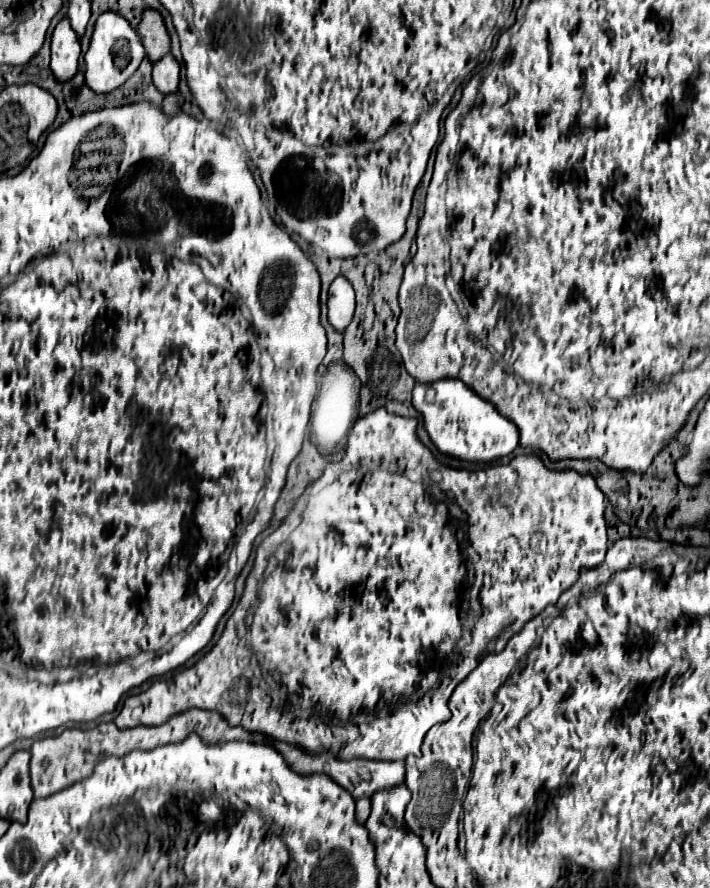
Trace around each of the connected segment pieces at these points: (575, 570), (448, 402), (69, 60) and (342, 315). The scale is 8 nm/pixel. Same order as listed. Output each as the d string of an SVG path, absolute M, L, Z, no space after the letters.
M521 455L512 458L508 465L494 465L484 471L442 469L440 491L450 499L452 507L458 507L452 509L452 521L468 525L469 542L486 567L484 585L480 589L480 615L502 619L504 629L510 629L510 637L532 617L542 613L546 605L556 603L558 597L578 581L580 569L594 569L606 557L606 505L602 491L590 475L580 475L576 471L548 471L537 455Z
M440 379L432 385L416 385L412 405L422 415L424 429L436 449L444 455L466 461L492 461L510 455L518 447L518 429L512 421L502 417L496 407L480 399L472 389L456 379Z
M62 19L54 33L52 33L52 59L50 69L56 77L56 81L64 83L72 79L78 73L78 59L80 59L80 43L76 39L76 33L70 27L68 19Z
M336 277L330 285L328 297L328 319L336 331L344 331L354 317L354 289L344 277Z

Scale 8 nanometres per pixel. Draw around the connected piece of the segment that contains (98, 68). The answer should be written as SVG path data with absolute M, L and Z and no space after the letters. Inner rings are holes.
M106 11L98 17L94 35L90 41L90 49L84 55L86 85L94 93L110 93L112 89L118 89L120 85L124 85L124 81L128 81L128 77L132 77L132 73L140 67L142 59L144 59L144 45L142 45L142 39L138 37L136 29L118 13Z

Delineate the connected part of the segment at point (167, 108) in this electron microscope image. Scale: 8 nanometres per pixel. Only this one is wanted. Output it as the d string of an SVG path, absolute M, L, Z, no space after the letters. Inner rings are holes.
M174 93L174 95L166 95L166 97L164 97L162 111L168 113L168 115L178 115L178 113L180 113L180 109L178 109L178 99L180 99L178 93Z

